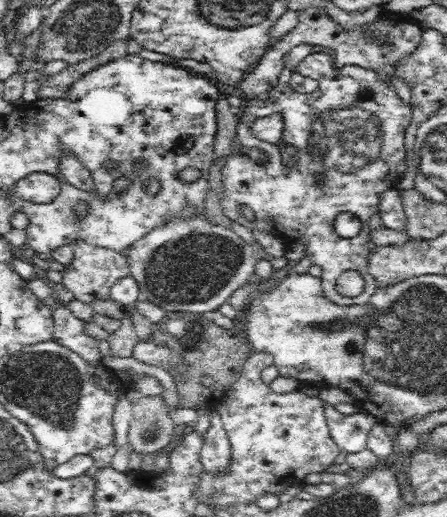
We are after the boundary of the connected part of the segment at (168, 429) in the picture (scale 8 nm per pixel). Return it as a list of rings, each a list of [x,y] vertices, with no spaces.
[[[131,396],[133,418],[128,431],[128,444],[138,455],[152,454],[172,441],[175,424],[161,396]]]

